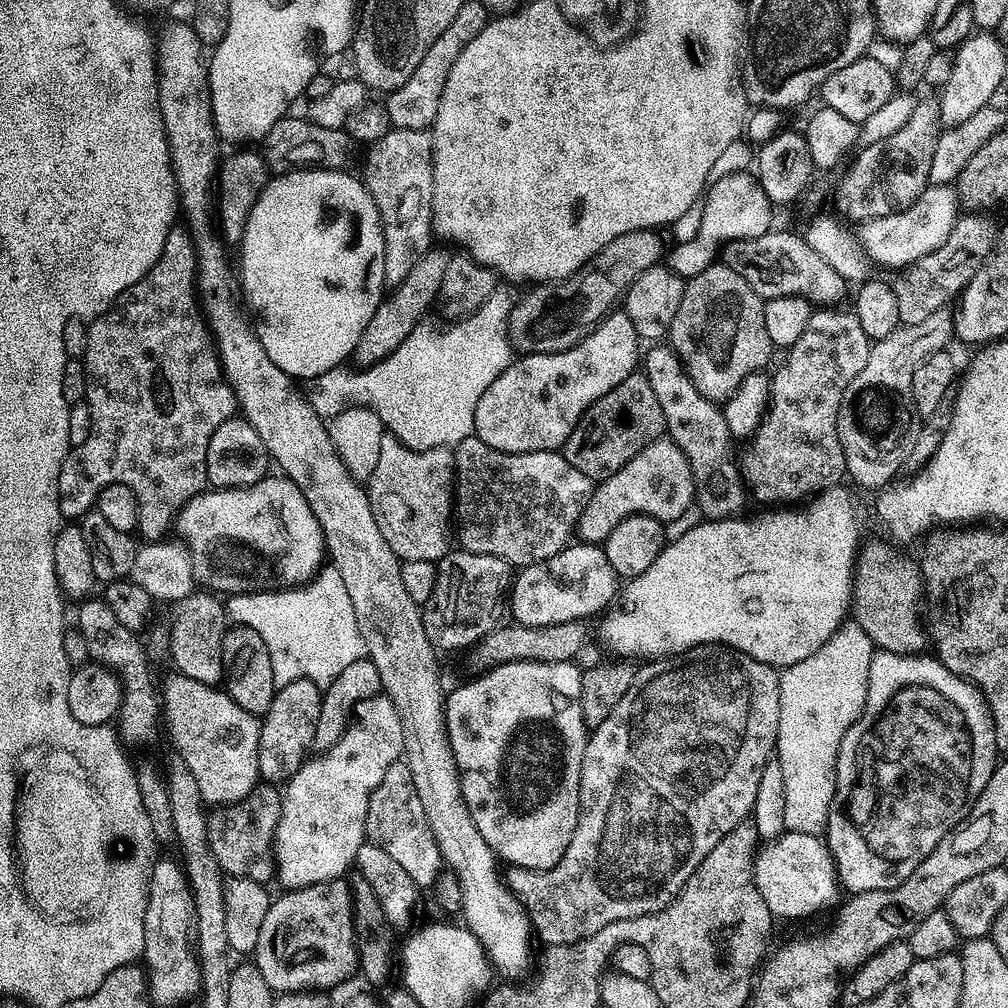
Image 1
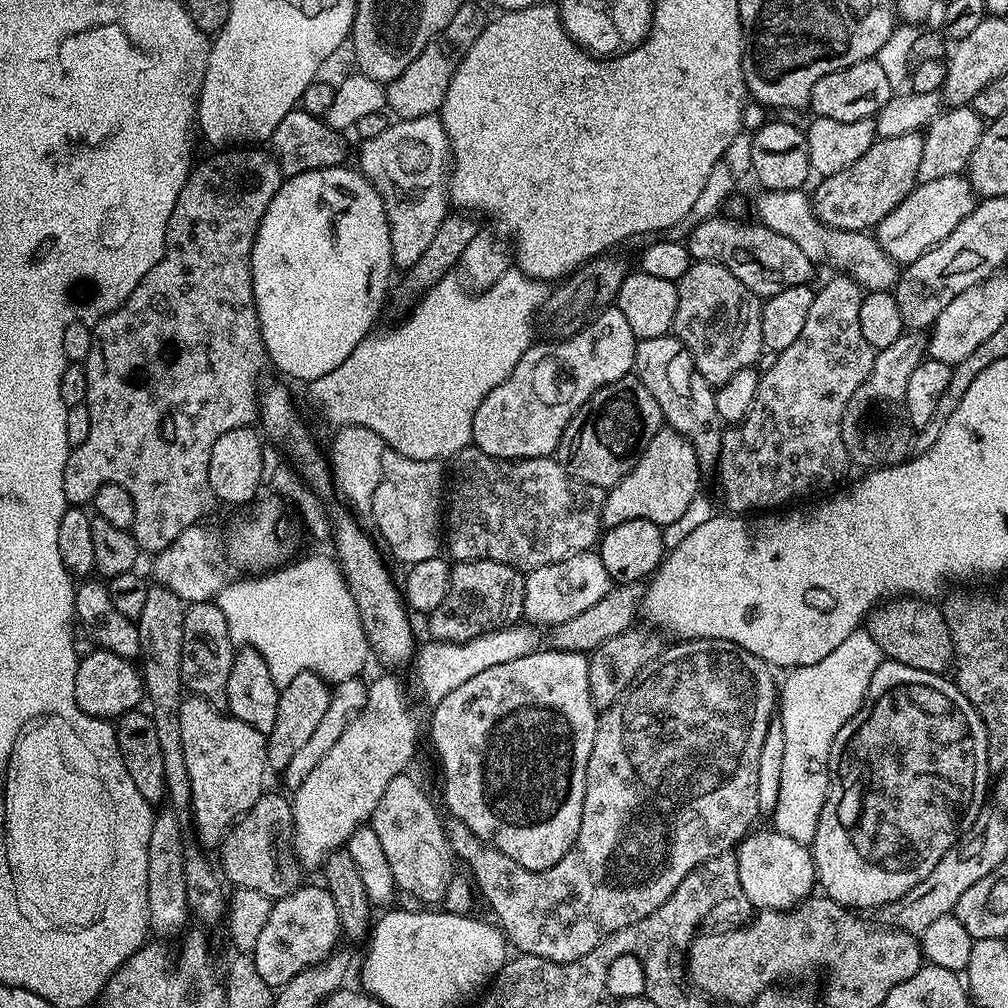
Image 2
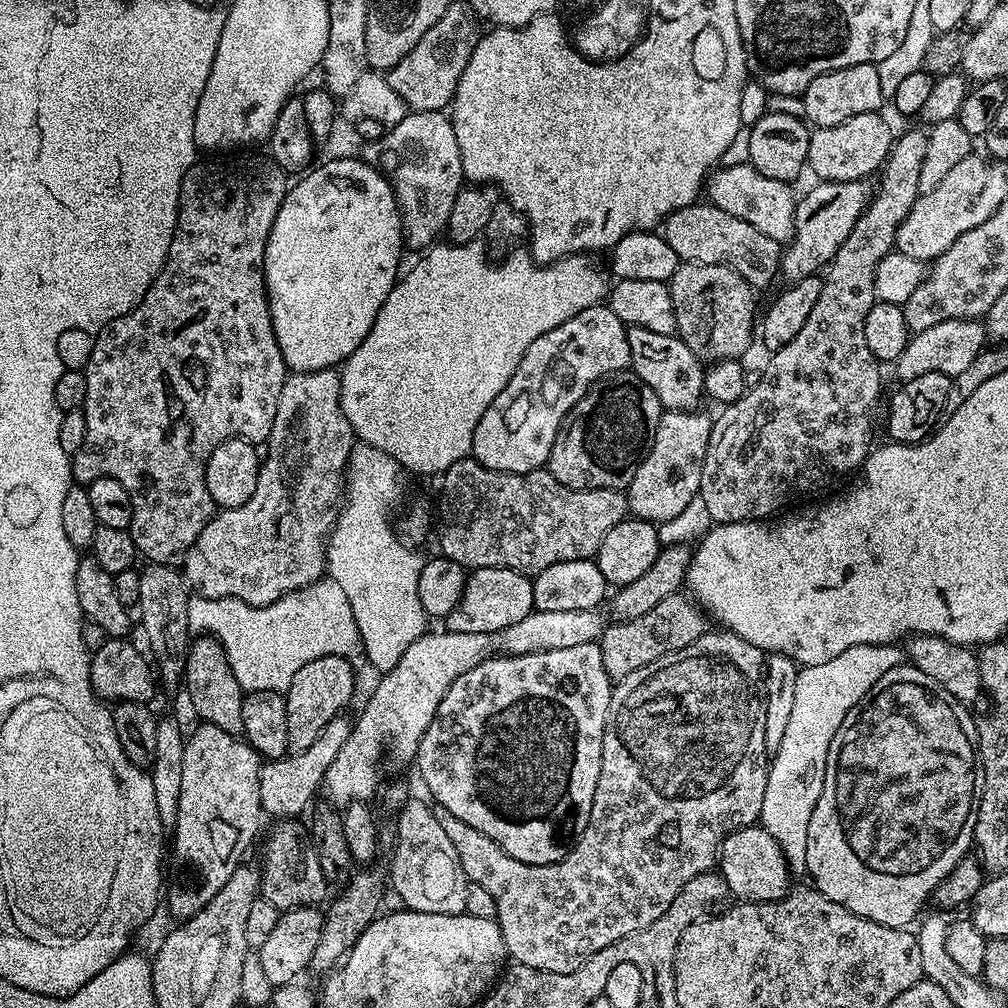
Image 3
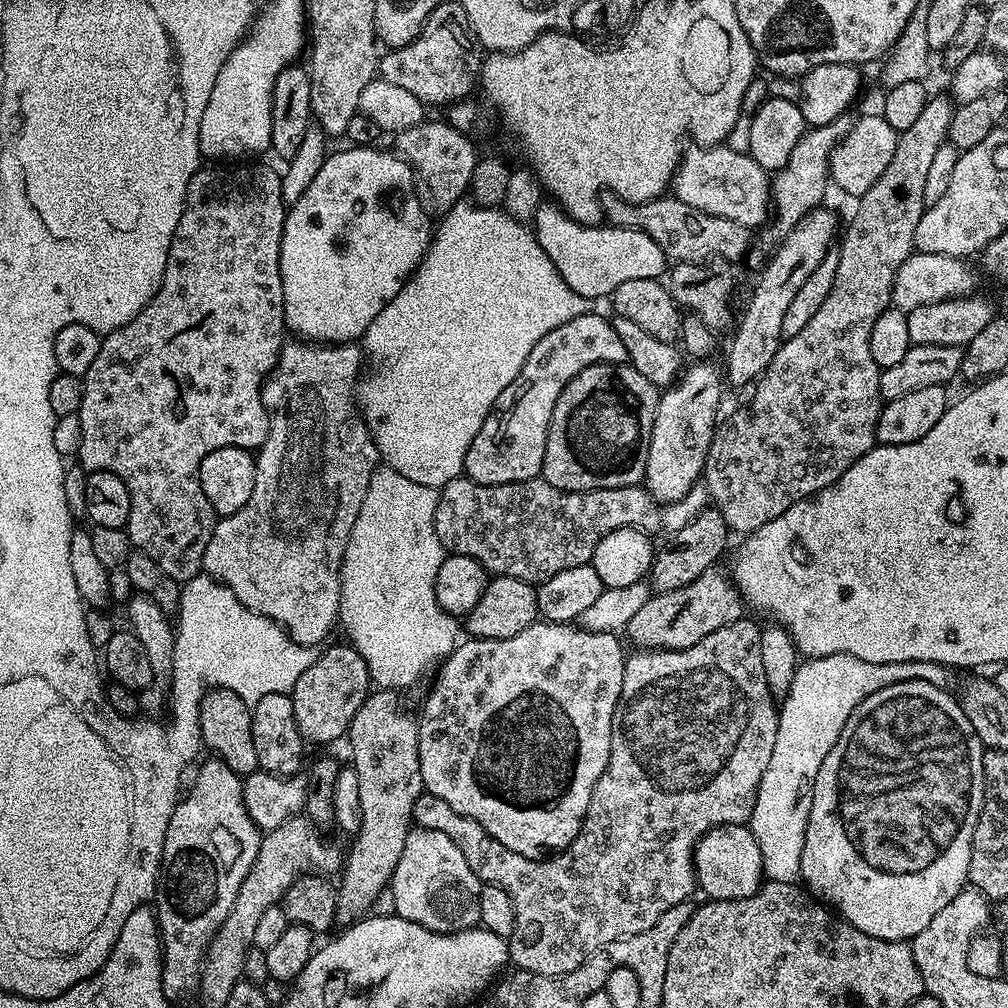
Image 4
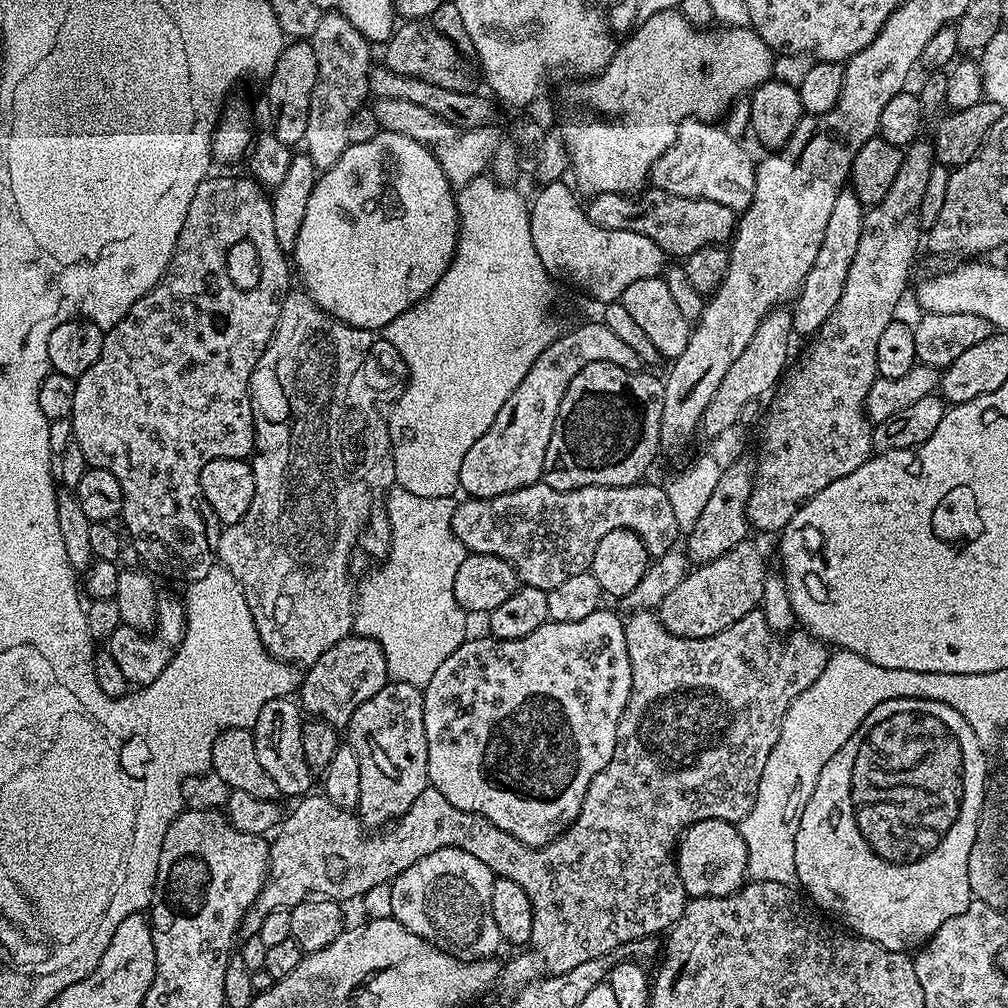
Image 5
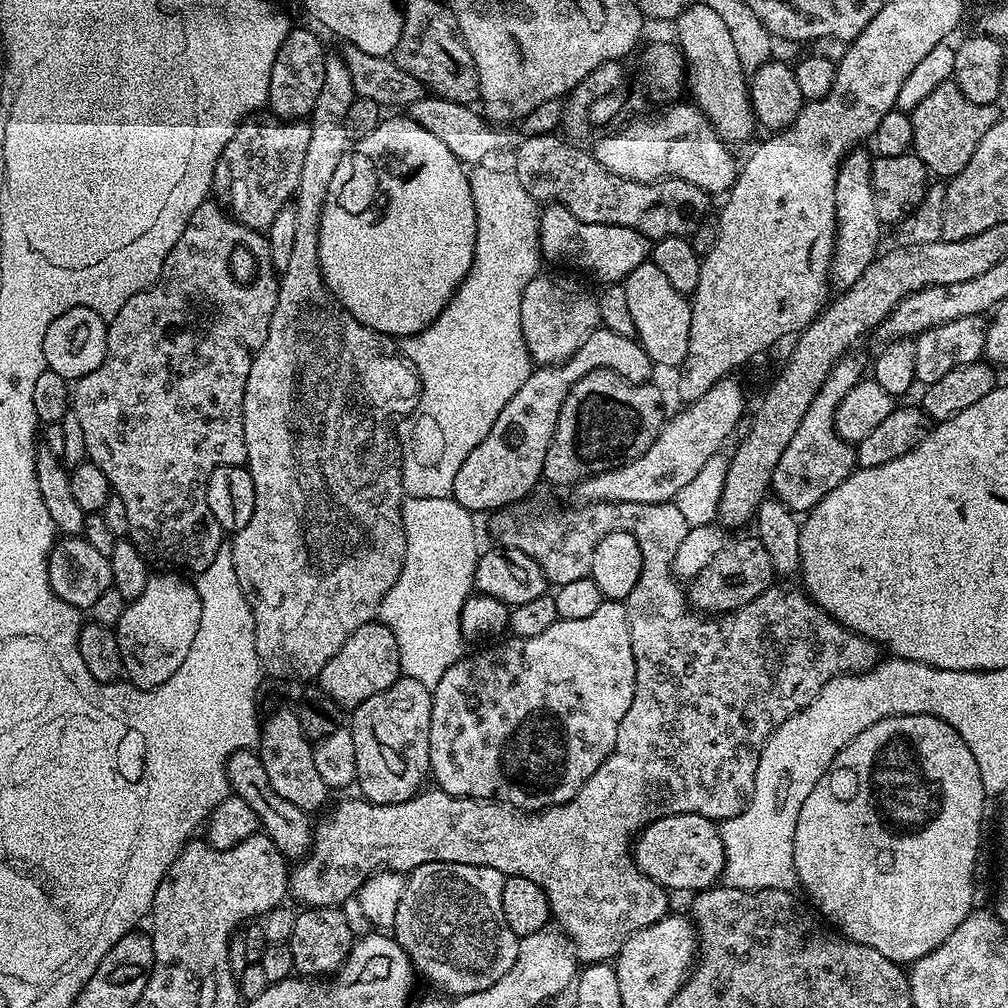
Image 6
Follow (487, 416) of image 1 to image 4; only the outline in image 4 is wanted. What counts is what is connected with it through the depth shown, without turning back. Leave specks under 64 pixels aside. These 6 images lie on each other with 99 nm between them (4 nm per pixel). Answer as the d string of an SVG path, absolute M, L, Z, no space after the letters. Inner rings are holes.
M593 310L550 330L546 338L530 350L530 358L522 366L518 378L498 394L498 402L490 410L486 422L482 422L482 430L474 434L474 442L470 442L470 450L466 450L466 462L463 475L476 483L500 484L518 483L526 479L534 479L542 473L542 462L546 454L546 438L550 430L550 418L554 414L554 406L562 394L562 390L586 366L595 364L623 364L627 361L626 346L622 346L622 338L614 330L609 317L599 316L599 311Z

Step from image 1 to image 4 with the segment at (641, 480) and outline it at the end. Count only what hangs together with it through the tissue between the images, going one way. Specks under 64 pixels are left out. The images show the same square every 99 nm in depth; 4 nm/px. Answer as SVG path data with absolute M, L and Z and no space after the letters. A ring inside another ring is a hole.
M692 362L689 364L689 368L687 365L687 367L681 371L675 384L661 391L658 410L654 414L654 430L650 430L650 454L646 454L646 470L644 471L642 484L643 487L647 488L648 493L651 494L655 500L660 501L661 505L666 505L670 502L674 502L678 498L682 498L682 494L686 494L686 490L690 490L695 484L701 483L704 474L704 463L708 457L708 451L712 445L712 439L716 436L718 431L718 420L716 424L716 415L720 412L720 380L722 384L721 369L719 372L719 370L712 365L712 362Z

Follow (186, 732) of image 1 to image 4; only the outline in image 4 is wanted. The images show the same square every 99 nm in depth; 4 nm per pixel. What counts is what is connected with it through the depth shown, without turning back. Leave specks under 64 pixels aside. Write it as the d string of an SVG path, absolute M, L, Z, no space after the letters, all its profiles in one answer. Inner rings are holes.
M208 758L196 772L192 793L185 795L177 803L174 814L170 814L170 826L166 826L164 849L160 859L158 883L154 889L156 904L156 924L160 928L160 942L164 967L160 970L162 990L166 998L173 1002L184 1000L195 993L200 986L202 965L206 959L206 949L222 926L226 914L238 898L238 890L258 858L261 831L250 818L244 805L244 781L237 772L230 770L219 758Z

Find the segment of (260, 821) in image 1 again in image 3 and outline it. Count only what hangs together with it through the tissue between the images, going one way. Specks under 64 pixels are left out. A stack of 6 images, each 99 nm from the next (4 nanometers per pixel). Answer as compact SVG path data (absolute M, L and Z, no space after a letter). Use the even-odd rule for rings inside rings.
M296 818L277 819L273 823L276 825L268 832L268 841L264 844L260 896L281 910L320 906L329 899L330 881L322 874L318 854L306 835L305 825L303 828L300 823Z

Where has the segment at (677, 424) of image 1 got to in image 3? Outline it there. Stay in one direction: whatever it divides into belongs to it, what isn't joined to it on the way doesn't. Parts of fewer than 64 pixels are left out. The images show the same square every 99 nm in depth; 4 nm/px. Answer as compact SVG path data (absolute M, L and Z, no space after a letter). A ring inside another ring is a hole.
M628 328L630 342L630 368L637 378L646 382L654 394L658 394L661 409L674 412L690 412L704 396L704 368L702 362L686 346L679 335L654 334L654 330Z

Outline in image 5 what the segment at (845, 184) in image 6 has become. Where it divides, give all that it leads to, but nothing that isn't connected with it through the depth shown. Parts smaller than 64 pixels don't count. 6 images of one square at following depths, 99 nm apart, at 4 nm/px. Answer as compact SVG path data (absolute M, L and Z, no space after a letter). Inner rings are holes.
M845 190L834 198L834 207L830 219L826 221L826 234L822 234L822 246L818 246L814 266L810 266L806 278L800 283L799 292L790 304L792 330L797 337L815 336L826 318L834 312L834 306L838 306L842 286L846 284L846 274L850 272L850 262L854 262L854 253L858 250L858 238L862 238L865 211L865 205L860 203L855 191Z

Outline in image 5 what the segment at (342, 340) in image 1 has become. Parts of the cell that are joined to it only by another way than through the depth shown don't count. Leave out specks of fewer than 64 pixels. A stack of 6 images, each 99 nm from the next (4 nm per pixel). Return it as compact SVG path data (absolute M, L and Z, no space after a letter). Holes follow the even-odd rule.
M381 130L377 136L370 138L370 142L349 144L348 149L334 162L334 166L323 169L319 173L314 194L310 194L310 203L306 205L306 218L302 218L302 230L298 230L298 242L294 253L294 272L300 275L303 291L307 292L312 301L322 310L326 310L334 318L346 322L355 328L369 330L383 330L398 314L414 307L423 296L428 296L430 290L446 274L450 262L456 253L456 243L460 237L460 219L456 209L456 192L452 184L442 174L442 166L438 162L435 151L422 142L414 142L406 134L394 134Z

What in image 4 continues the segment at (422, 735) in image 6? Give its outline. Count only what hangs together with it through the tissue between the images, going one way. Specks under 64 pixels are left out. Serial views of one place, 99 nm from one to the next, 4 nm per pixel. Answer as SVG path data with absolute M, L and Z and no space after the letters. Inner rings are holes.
M376 690L364 699L362 706L358 710L358 714L354 714L354 718L350 722L346 733L347 743L352 743L352 760L350 760L351 767L355 768L358 774L358 790L362 797L362 826L356 833L352 844L352 853L347 853L346 859L342 864L342 871L339 873L338 879L340 884L336 888L336 924L340 926L347 926L356 923L357 920L369 915L372 912L372 903L378 898L378 894L382 894L382 890L389 887L392 883L392 875L398 866L398 858L402 858L402 850L406 850L406 838L408 833L414 827L412 819L412 811L414 810L414 802L418 802L418 798L424 792L424 783L422 782L422 766L418 762L418 720L415 715L404 709L404 704L400 701L401 693L396 690Z

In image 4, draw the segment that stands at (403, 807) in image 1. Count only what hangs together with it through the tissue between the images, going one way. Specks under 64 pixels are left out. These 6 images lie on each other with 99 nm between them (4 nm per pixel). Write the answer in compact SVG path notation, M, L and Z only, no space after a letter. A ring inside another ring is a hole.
M413 827L406 838L406 850L390 885L396 903L396 915L426 926L435 932L464 932L480 924L480 890L482 881L470 868L462 850L438 830Z

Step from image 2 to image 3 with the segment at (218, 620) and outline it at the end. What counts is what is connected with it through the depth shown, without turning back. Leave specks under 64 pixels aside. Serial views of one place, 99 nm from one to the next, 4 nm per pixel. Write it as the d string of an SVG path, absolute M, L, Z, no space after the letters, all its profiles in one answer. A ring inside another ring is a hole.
M200 634L191 641L182 688L188 691L188 700L203 723L218 726L218 730L226 730L226 734L240 736L243 733L242 702L246 693L240 687L238 678L234 678L226 650L216 637Z

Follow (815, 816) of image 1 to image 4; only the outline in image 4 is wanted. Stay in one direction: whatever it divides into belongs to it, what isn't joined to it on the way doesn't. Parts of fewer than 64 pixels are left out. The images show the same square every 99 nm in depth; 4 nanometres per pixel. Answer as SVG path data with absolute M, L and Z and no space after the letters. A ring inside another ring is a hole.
M850 654L813 656L797 663L794 682L790 682L790 694L778 708L774 754L770 754L766 774L762 774L750 821L758 850L762 850L762 866L768 880L787 884L796 884L800 880L812 787L826 754L834 750L842 726L846 726L856 707L870 698L874 690L894 686L894 682L921 680L947 689L952 676L953 673L943 664L934 662L862 662L862 658Z

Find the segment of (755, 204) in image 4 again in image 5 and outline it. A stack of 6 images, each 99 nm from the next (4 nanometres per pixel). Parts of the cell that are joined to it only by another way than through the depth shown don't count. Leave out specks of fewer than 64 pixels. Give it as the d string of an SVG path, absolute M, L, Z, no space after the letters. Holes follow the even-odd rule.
M687 118L680 123L674 142L654 162L650 177L651 187L661 188L682 198L703 198L710 202L722 202L738 214L750 206L754 198L756 164L752 156L716 122Z

